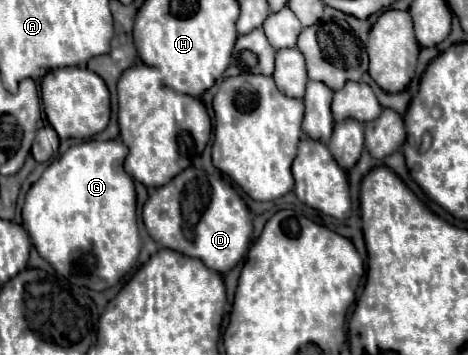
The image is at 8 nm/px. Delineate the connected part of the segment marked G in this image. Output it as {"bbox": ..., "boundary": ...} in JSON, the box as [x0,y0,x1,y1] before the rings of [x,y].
{"bbox":[23,140,137,289],"boundary":[[[120,140],[82,141],[53,161],[27,193],[23,225],[32,245],[58,275],[75,285],[109,289],[137,261],[137,199],[133,179],[123,169],[125,157],[127,147]]]}

